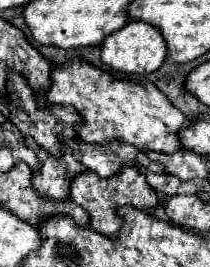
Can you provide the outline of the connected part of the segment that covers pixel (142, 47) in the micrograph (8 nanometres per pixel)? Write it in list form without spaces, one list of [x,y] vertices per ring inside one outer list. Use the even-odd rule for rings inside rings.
[[[131,20],[125,28],[113,32],[101,44],[103,62],[113,70],[119,70],[125,74],[143,74],[143,76],[151,74],[161,68],[165,54],[167,54],[167,44],[161,32],[155,26],[149,26],[147,22],[137,22],[137,20]]]

